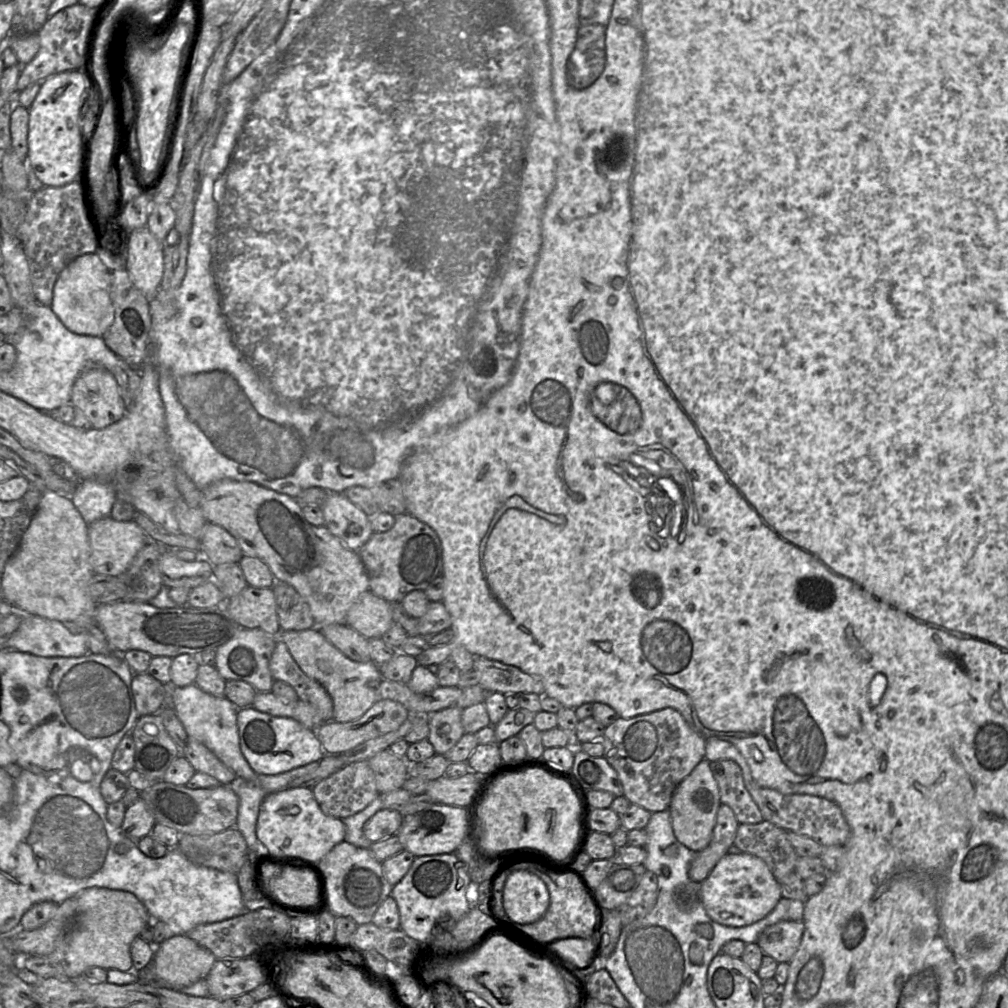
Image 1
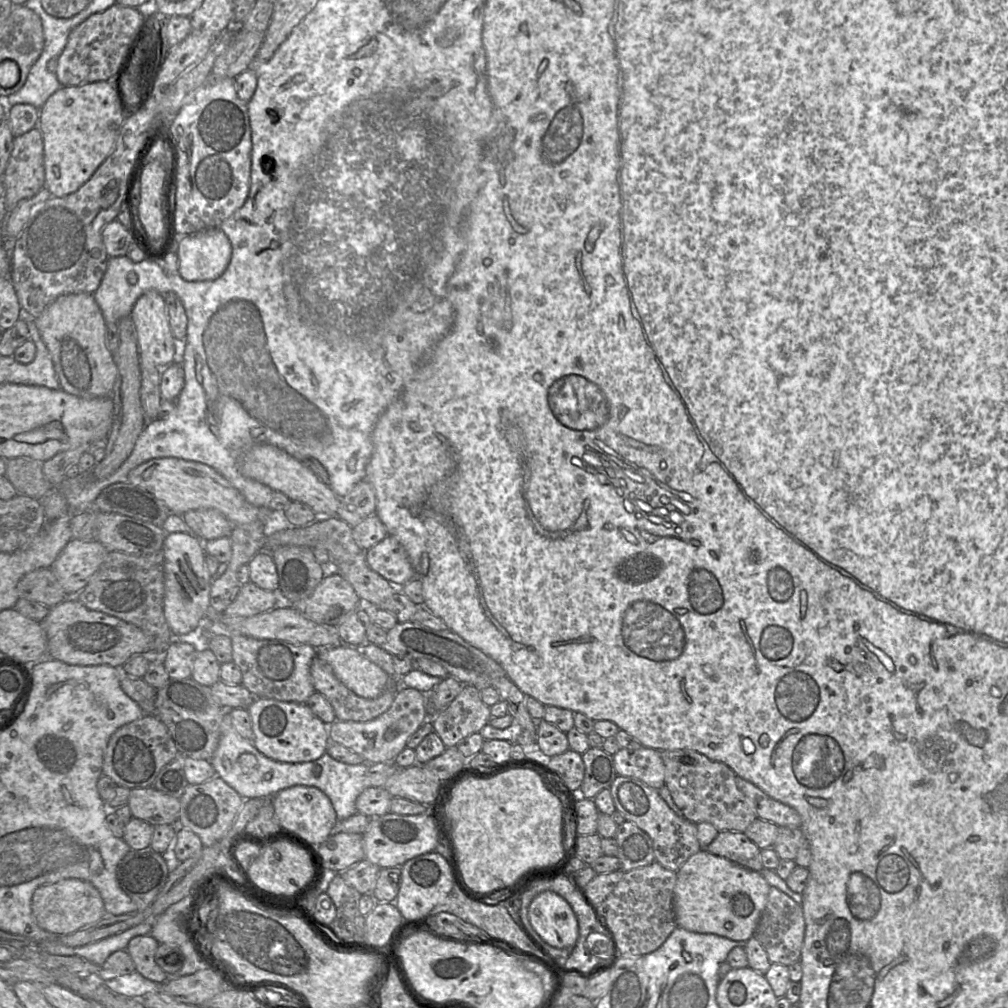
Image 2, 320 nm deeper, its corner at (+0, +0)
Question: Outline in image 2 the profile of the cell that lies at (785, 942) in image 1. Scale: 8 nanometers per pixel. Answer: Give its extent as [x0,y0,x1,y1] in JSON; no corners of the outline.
[753,886,805,966]

